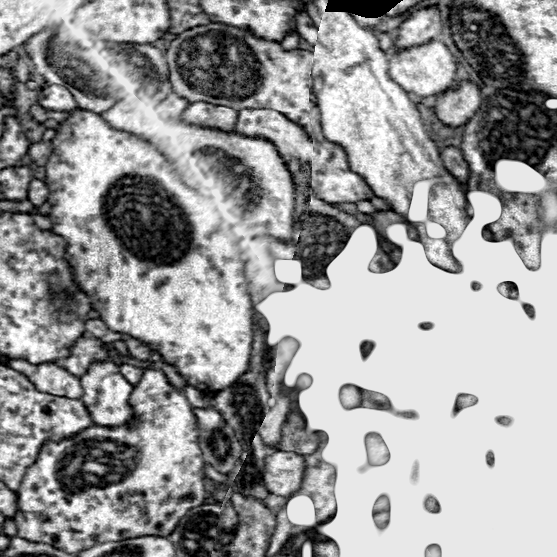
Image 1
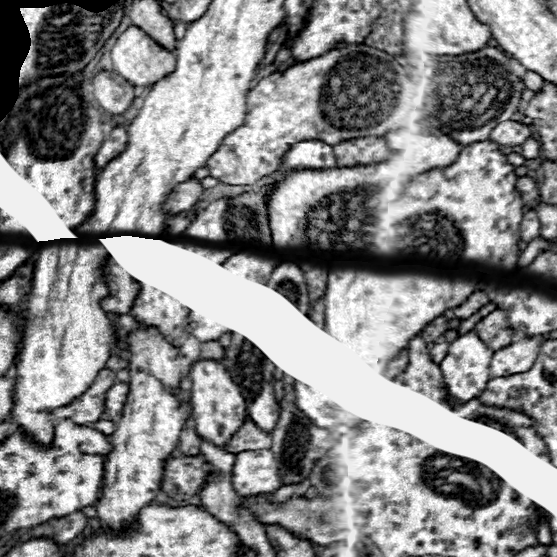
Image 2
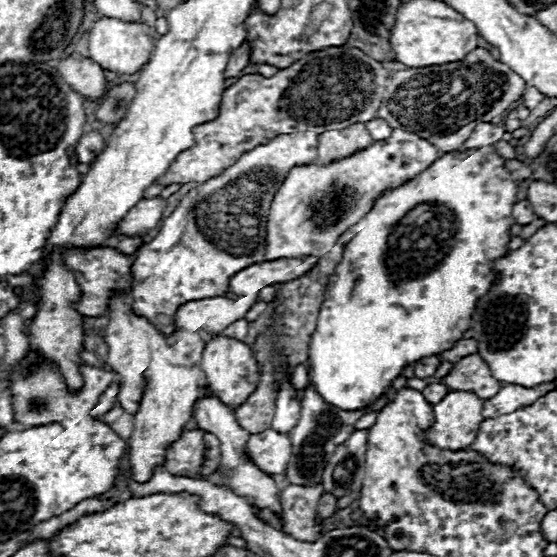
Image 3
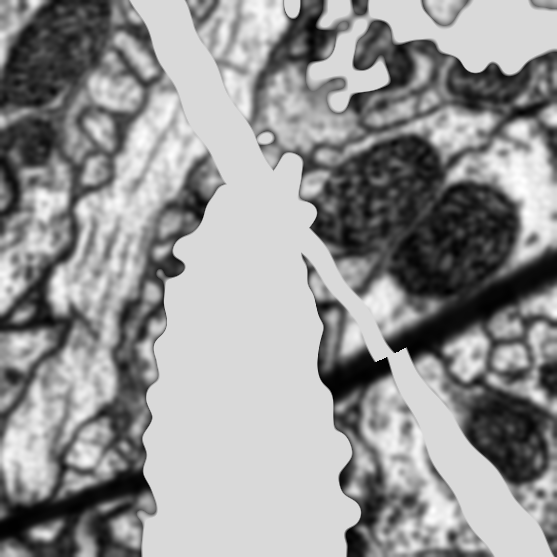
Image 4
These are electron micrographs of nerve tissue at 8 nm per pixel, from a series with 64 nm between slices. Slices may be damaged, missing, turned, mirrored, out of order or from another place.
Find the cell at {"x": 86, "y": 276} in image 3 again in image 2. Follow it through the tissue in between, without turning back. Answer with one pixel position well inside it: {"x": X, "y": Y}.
{"x": 121, "y": 275}

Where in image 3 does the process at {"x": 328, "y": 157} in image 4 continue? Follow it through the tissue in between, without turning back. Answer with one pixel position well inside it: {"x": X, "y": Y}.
{"x": 222, "y": 226}

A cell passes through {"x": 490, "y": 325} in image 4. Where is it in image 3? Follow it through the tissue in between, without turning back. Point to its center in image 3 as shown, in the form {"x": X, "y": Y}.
{"x": 471, "y": 374}

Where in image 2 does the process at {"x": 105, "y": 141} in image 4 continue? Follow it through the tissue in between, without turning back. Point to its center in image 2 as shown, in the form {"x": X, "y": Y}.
{"x": 113, "y": 95}

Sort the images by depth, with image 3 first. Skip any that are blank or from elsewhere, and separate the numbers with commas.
3, 1, 2, 4

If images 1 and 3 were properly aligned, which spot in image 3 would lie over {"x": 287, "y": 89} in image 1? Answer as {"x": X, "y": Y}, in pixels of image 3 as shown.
{"x": 267, "y": 111}

